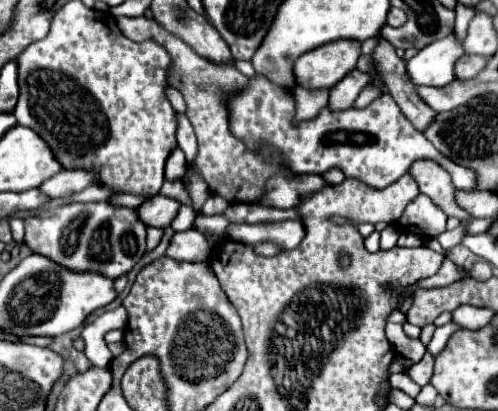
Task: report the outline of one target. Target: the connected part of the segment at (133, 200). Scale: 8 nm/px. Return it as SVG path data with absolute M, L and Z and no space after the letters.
M117 194L110 198L110 202L116 206L123 206L129 208L138 208L145 198L141 195L132 195L132 194Z

